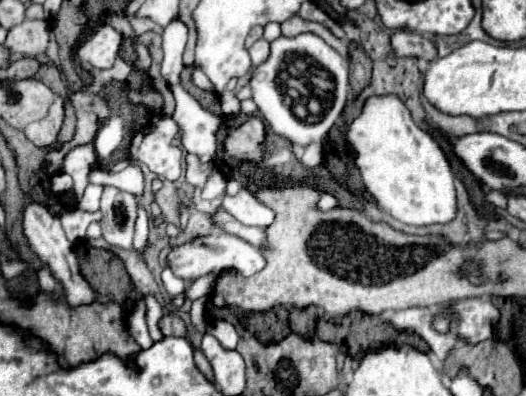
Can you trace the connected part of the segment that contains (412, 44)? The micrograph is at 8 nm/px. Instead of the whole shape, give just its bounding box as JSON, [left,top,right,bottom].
[392,31,436,59]

